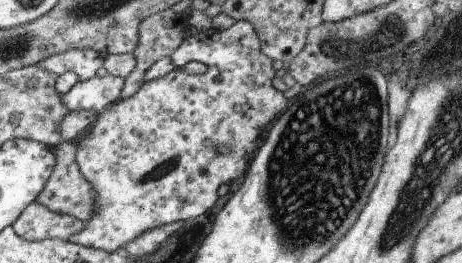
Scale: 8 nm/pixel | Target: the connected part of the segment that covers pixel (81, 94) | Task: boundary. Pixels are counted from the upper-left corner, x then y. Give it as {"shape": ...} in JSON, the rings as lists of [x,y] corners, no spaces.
{"shape":[[[111,74],[78,80],[66,94],[60,94],[62,106],[71,113],[85,110],[101,114],[107,106],[118,100],[124,85],[123,77]]]}

